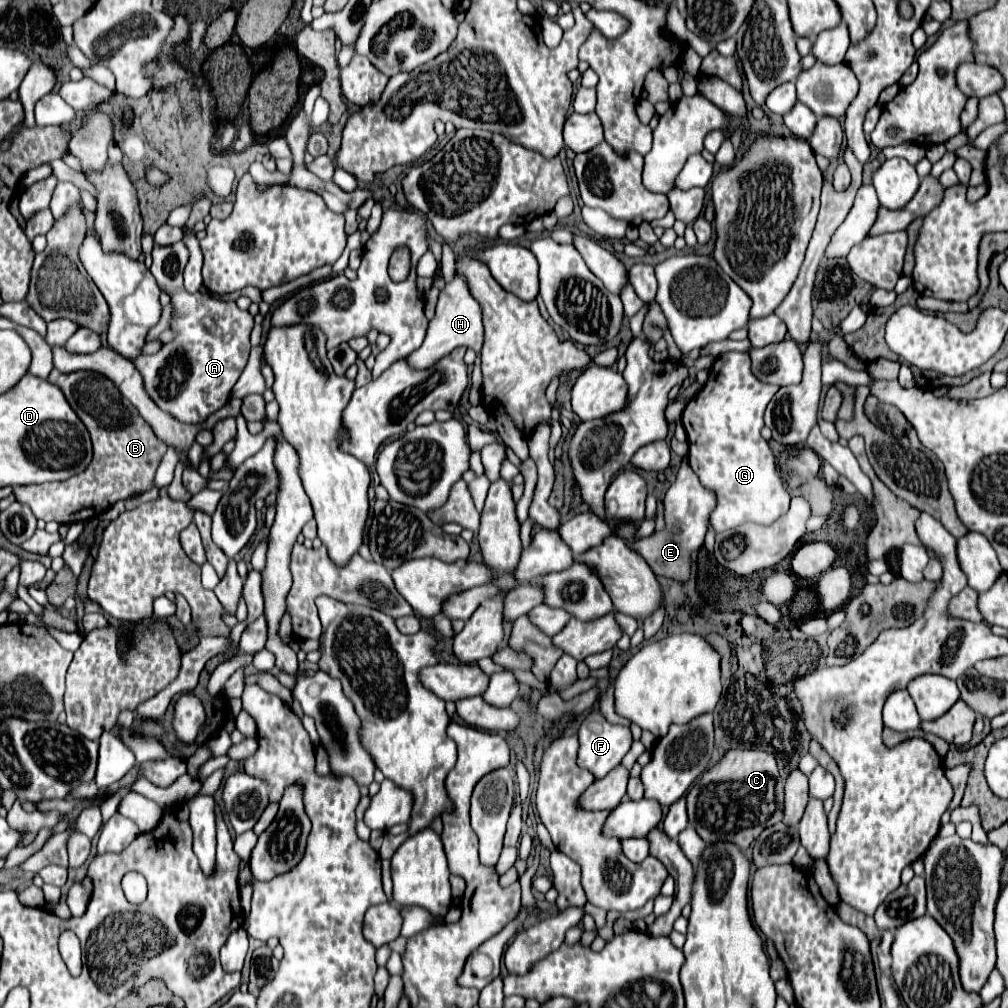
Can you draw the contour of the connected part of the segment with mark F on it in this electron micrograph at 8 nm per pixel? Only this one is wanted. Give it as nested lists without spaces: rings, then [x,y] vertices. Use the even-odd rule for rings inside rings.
[[[599,710],[585,716],[579,726],[579,756],[581,768],[603,778],[609,770],[621,764],[633,744],[631,730],[621,724],[609,724]]]

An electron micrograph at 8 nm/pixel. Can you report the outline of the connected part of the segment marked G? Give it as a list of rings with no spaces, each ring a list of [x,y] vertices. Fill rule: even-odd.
[[[725,352],[715,358],[707,384],[695,394],[695,398],[683,410],[683,426],[689,440],[689,464],[693,472],[699,476],[699,482],[715,492],[717,504],[709,516],[715,532],[725,532],[743,522],[771,524],[779,516],[783,516],[789,508],[791,494],[787,492],[781,476],[777,460],[769,448],[769,444],[761,438],[763,428],[763,412],[769,400],[775,396],[779,388],[771,384],[763,384],[751,372],[751,358],[745,352]]]

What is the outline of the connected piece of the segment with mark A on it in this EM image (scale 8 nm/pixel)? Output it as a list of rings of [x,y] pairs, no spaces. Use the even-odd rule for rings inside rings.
[[[183,242],[153,246],[151,272],[159,288],[171,296],[171,302],[175,306],[171,328],[177,332],[177,336],[167,342],[157,354],[139,356],[139,360],[135,360],[135,366],[143,374],[147,394],[157,402],[161,410],[171,412],[185,424],[199,424],[205,422],[209,414],[225,406],[231,396],[231,388],[247,366],[253,316],[247,310],[239,310],[235,302],[219,302],[213,300],[209,294],[200,292],[187,294],[183,290],[185,264],[187,246]]]

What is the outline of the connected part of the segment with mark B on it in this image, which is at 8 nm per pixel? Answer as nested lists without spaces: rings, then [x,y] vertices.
[[[53,368],[49,382],[57,384],[63,390],[71,408],[87,426],[93,440],[93,460],[83,474],[77,474],[65,482],[19,486],[13,490],[15,498],[21,504],[27,504],[39,520],[73,524],[91,520],[119,500],[149,492],[153,488],[153,478],[161,456],[167,452],[167,444],[163,444],[163,440],[155,436],[153,428],[143,418],[139,418],[139,412],[135,412],[135,408],[127,408],[127,402],[123,400],[119,388],[115,388],[115,384],[107,380],[107,376],[83,370],[63,374]]]

